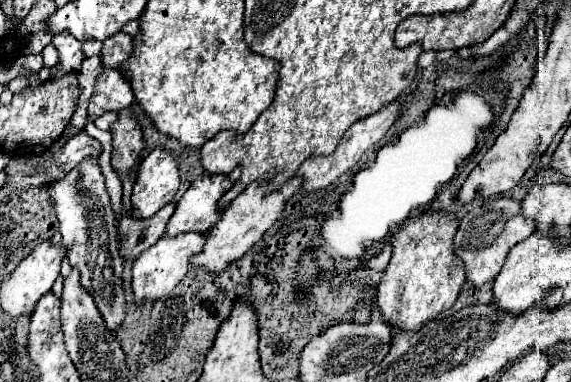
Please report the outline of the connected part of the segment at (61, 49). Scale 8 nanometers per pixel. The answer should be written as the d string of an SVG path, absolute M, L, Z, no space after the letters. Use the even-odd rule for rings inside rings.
M58 33L52 37L52 43L56 45L58 53L60 53L60 67L64 71L78 71L78 65L82 63L82 43L70 35L70 33Z

